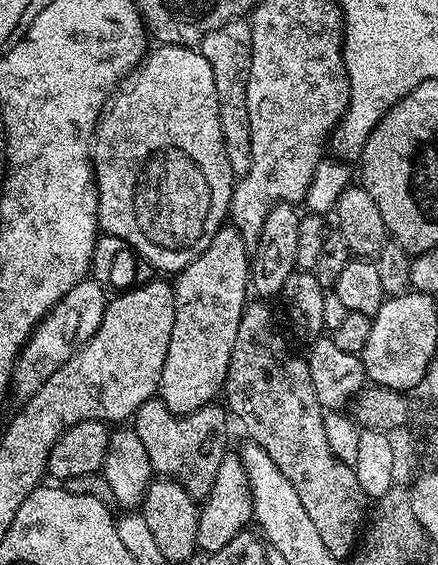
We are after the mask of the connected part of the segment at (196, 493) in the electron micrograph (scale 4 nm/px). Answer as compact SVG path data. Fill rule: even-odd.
M154 396L138 407L130 425L136 430L138 439L142 439L146 455L150 455L153 474L176 481L193 501L200 503L210 495L218 467L229 452L227 421L230 421L230 417L223 404L203 405L193 413L179 414L170 411L159 396Z

